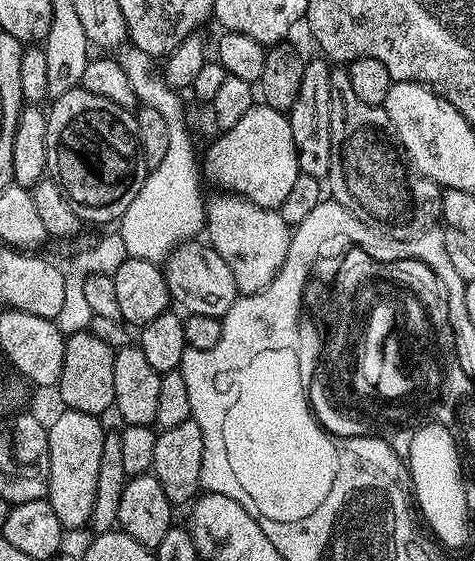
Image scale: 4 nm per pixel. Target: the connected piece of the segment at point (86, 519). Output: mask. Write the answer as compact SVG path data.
M62 410L48 424L48 499L63 529L85 529L90 523L92 504L96 502L96 478L100 474L100 454L104 454L107 429L92 414Z

